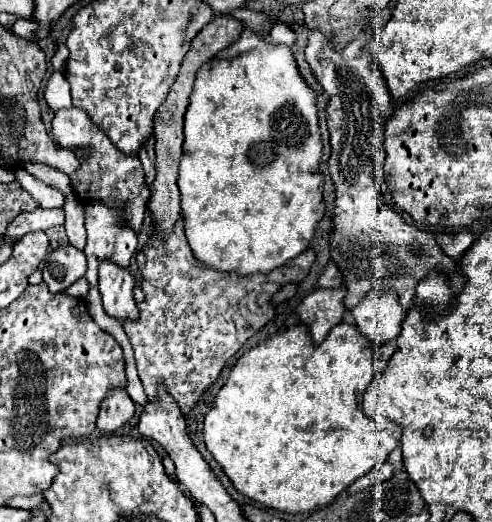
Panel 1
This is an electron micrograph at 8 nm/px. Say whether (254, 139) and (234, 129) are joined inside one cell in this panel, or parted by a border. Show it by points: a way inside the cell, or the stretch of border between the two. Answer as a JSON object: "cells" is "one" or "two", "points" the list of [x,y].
{"cells":"one","points":[[250,134]]}

